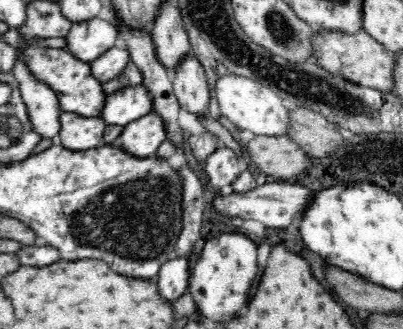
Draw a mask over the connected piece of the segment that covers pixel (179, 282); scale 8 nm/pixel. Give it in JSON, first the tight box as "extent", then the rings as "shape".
{"extent":[157,256,192,301],"shape":[[[183,256],[165,261],[157,275],[157,285],[165,299],[175,301],[188,292],[191,266],[192,260]]]}

